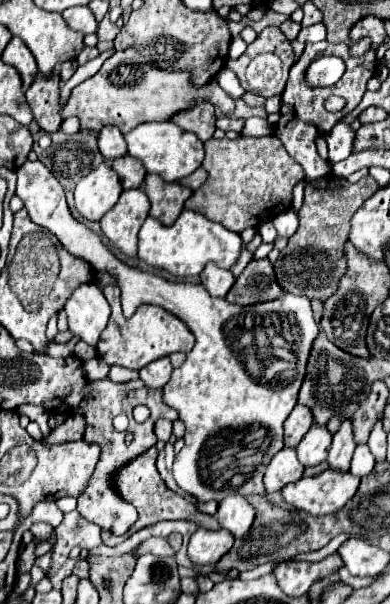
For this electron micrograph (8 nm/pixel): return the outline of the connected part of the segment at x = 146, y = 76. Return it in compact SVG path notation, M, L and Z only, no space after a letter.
M124 50L114 52L92 78L72 88L70 98L62 108L62 118L76 116L80 120L80 130L100 132L104 126L114 124L122 134L126 134L142 122L168 120L172 114L188 110L200 100L210 100L226 116L234 112L234 100L218 84L212 82L202 88L194 88L190 84L190 74L156 70L144 62L144 58L138 58L136 50Z

